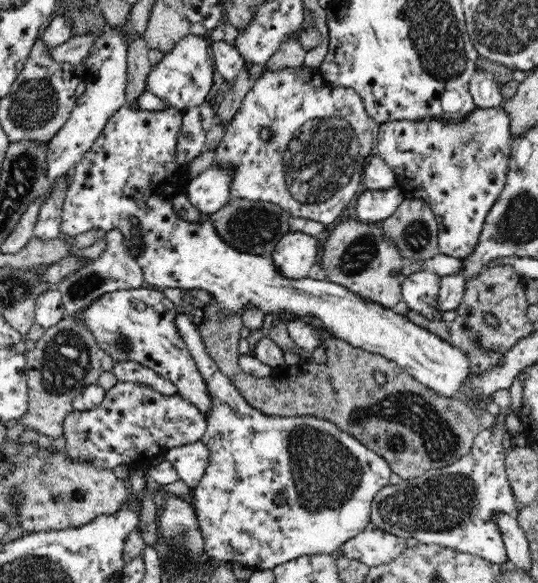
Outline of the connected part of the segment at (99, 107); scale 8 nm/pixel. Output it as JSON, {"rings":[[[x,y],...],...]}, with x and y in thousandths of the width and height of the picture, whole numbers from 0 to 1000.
{"rings":[[[197,45],[197,55],[178,69],[164,99],[145,113],[147,129],[156,139],[158,156],[143,168],[130,202],[89,244],[89,309],[132,293],[167,257],[171,245],[193,223],[201,204],[223,185],[234,182],[236,146],[236,69],[242,62],[219,60]]]}

